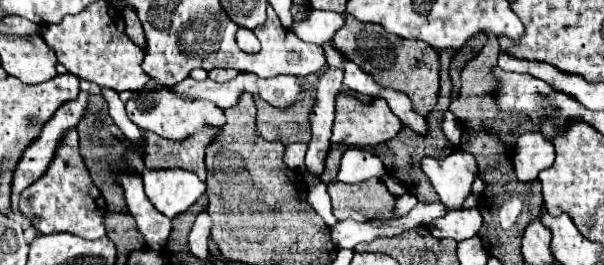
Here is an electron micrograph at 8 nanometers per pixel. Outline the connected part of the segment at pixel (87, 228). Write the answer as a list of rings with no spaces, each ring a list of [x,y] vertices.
[[[69,128],[63,134],[63,140],[55,148],[55,156],[49,162],[47,170],[39,180],[35,180],[29,188],[25,188],[19,196],[19,212],[41,232],[69,232],[83,238],[101,238],[105,236],[103,214],[107,212],[103,196],[95,190],[87,168],[83,166],[83,158],[79,156],[77,130]]]

